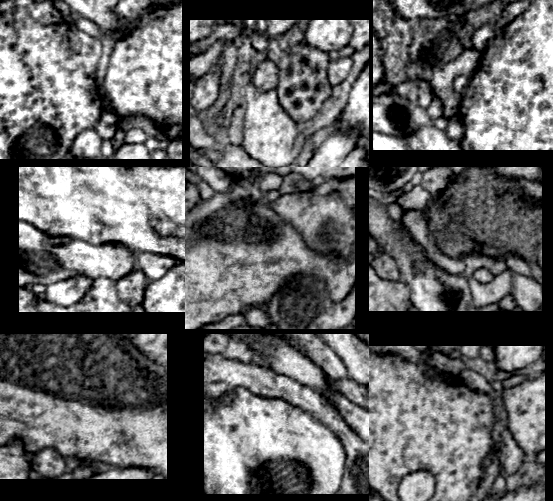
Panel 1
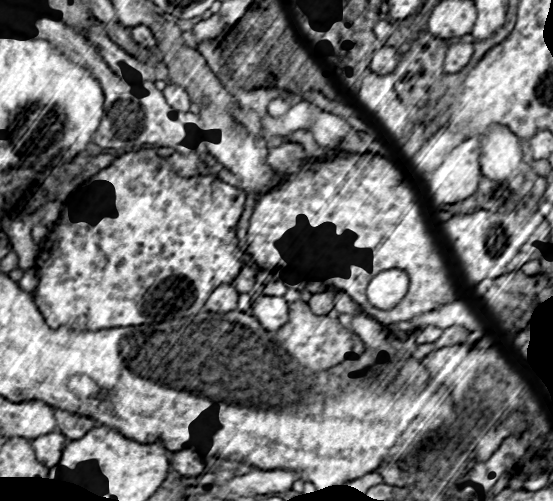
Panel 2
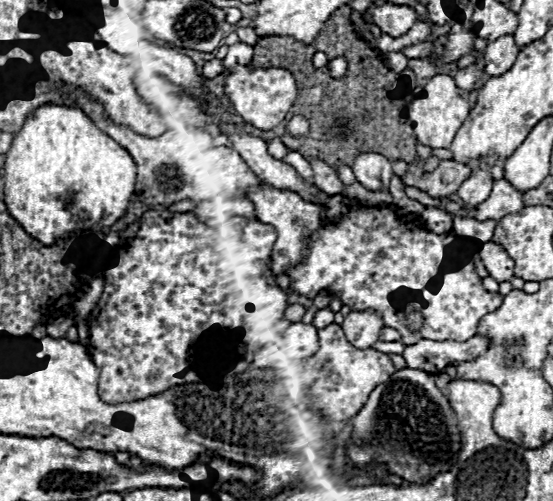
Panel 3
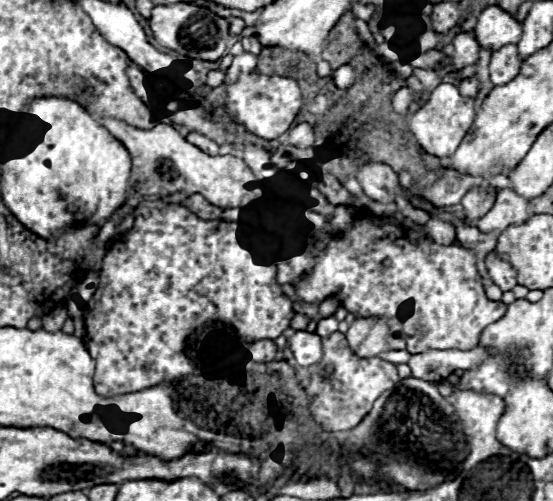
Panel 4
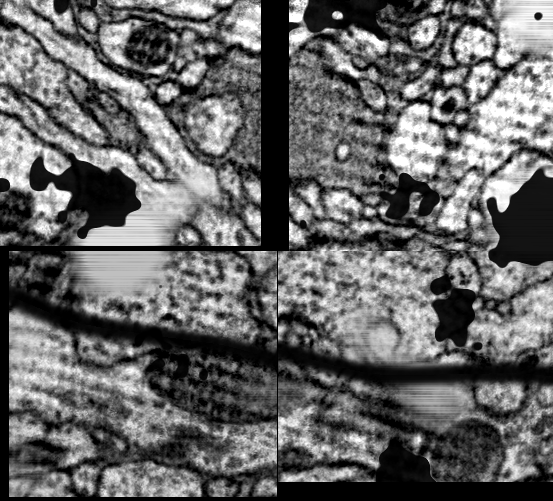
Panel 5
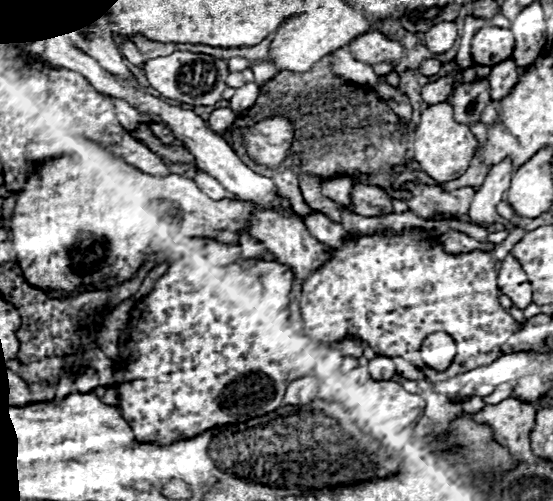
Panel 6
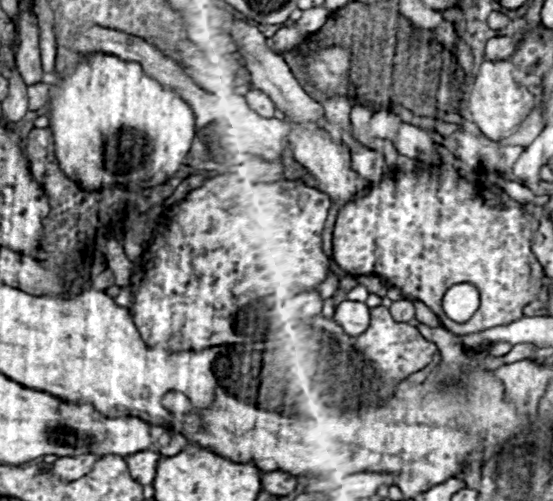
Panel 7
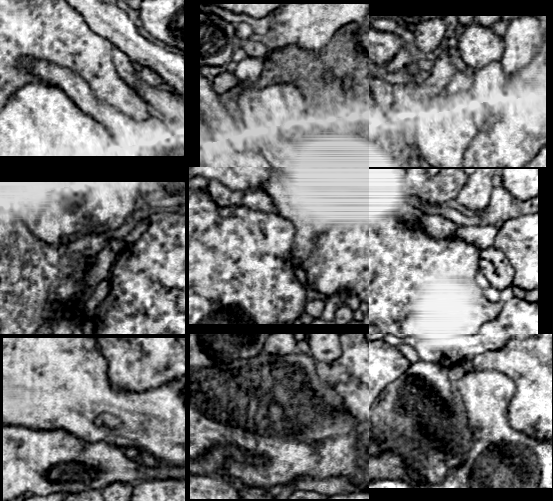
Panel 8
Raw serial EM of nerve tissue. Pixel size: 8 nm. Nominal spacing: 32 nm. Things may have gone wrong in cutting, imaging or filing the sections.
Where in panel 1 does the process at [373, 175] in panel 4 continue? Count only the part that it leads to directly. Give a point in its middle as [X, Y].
[528, 293]

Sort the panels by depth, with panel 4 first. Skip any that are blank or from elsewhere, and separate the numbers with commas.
4, 3, 8, 5, 6, 7, 2, 1

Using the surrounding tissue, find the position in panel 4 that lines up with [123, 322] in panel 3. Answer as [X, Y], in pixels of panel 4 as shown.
[119, 313]

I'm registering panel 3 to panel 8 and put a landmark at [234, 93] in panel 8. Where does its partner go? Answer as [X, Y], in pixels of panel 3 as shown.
[226, 77]

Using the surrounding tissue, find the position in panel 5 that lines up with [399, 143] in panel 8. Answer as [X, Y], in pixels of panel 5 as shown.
[369, 160]

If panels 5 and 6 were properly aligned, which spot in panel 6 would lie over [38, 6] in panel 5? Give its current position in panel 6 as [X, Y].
[83, 44]

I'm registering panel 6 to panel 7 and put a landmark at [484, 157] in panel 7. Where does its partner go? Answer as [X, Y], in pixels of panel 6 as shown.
[437, 203]

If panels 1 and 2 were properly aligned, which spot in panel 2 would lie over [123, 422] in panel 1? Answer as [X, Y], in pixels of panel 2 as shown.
[268, 425]

